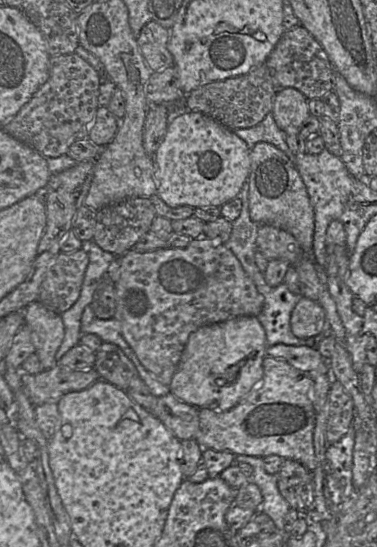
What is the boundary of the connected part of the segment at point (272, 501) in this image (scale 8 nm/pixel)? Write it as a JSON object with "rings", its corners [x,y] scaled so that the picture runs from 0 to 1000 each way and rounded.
{"rings":[[[623,832],[623,845],[650,845],[666,852],[666,878],[684,888],[695,905],[687,934],[711,941],[740,969],[751,969],[753,947],[769,927],[737,896],[735,868],[711,867],[687,835]]]}

